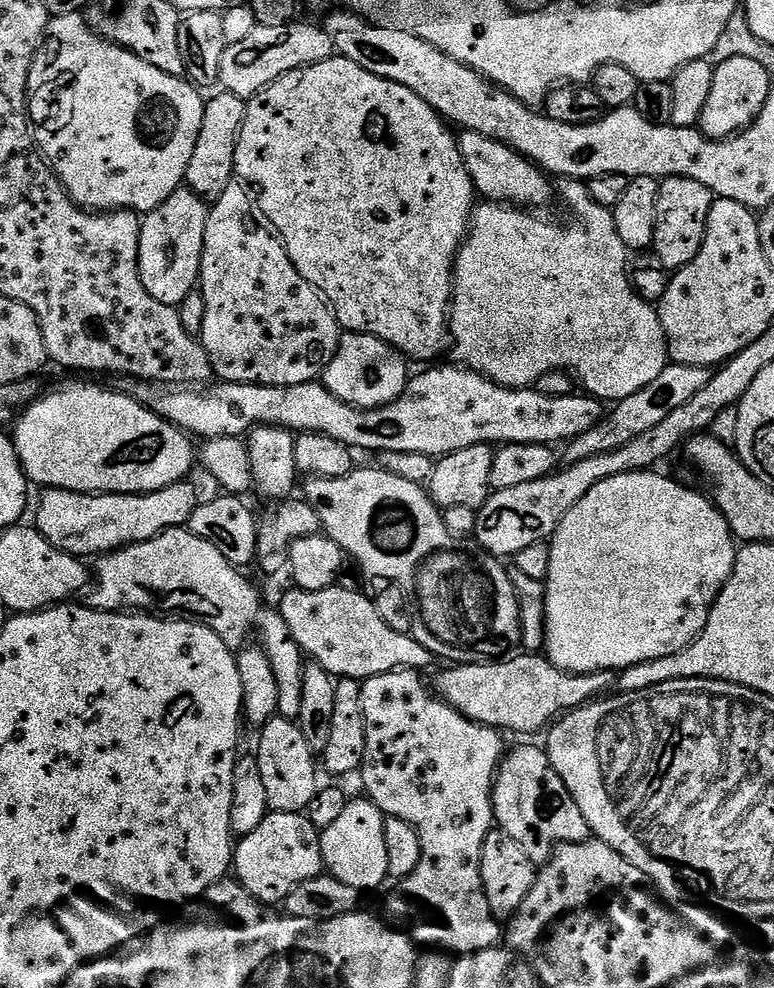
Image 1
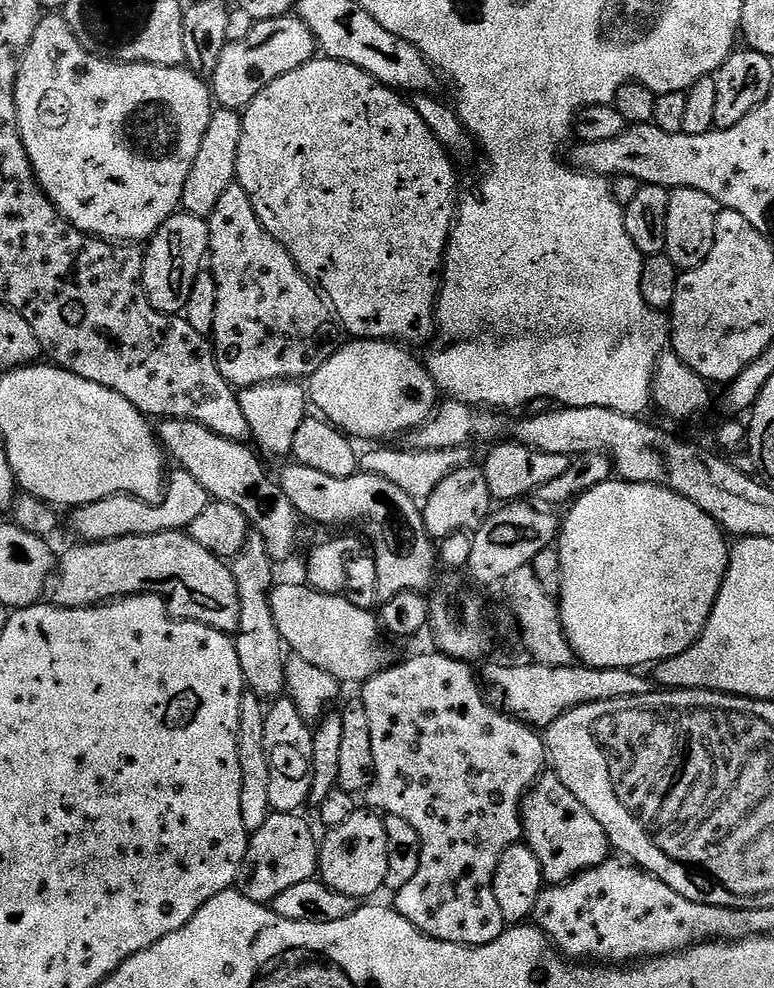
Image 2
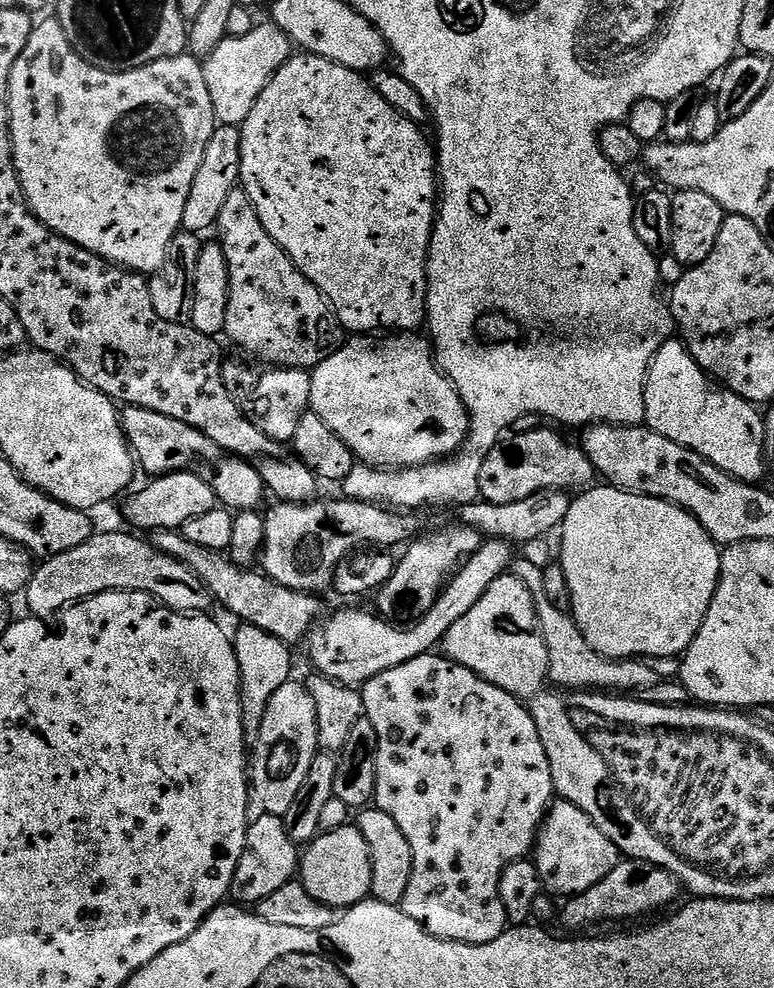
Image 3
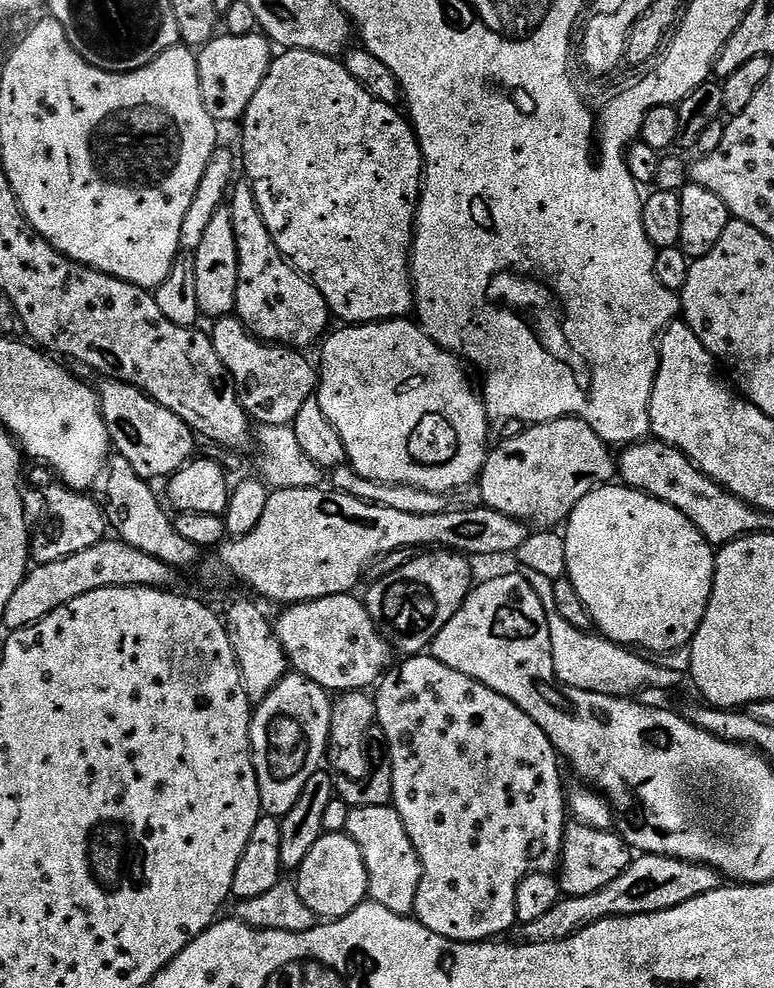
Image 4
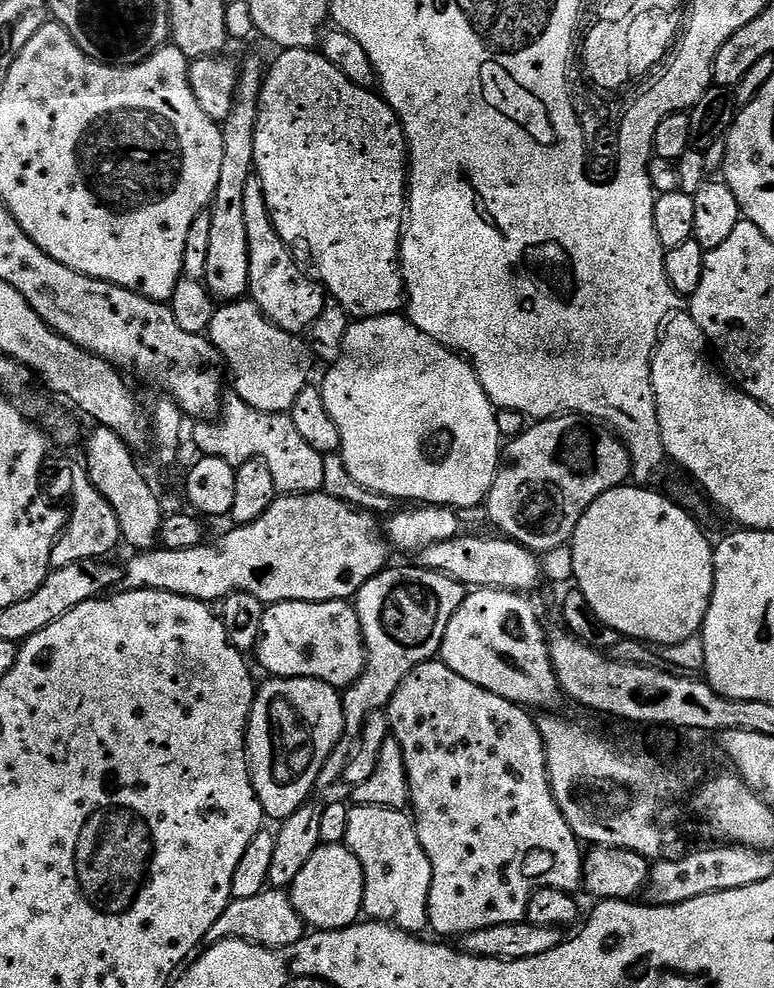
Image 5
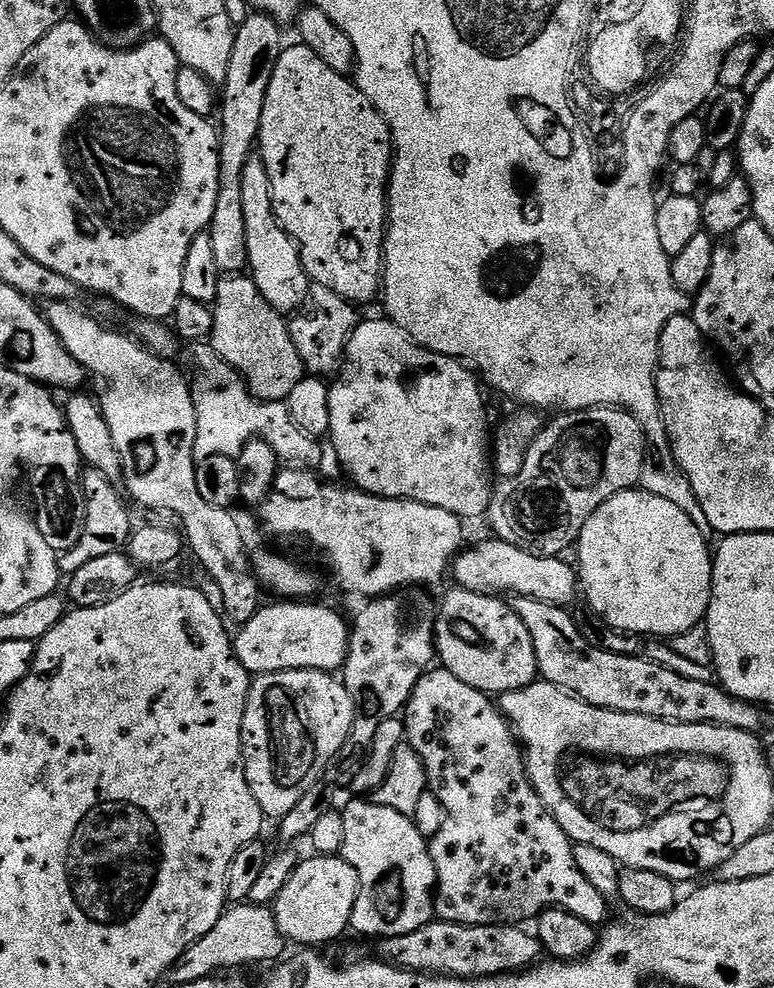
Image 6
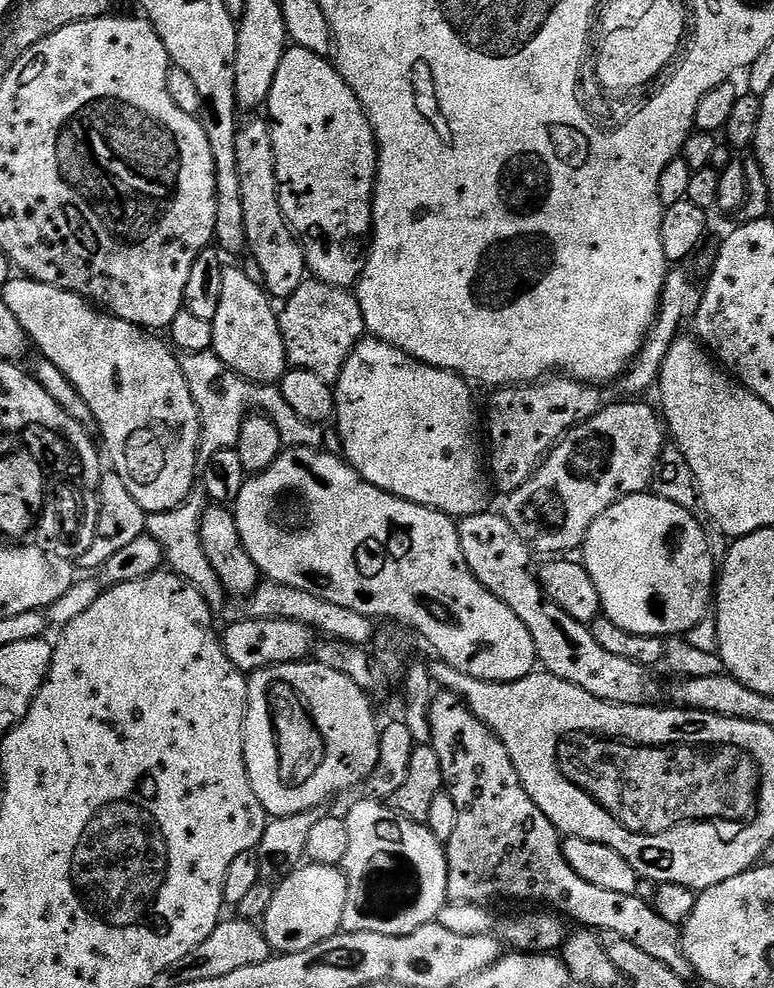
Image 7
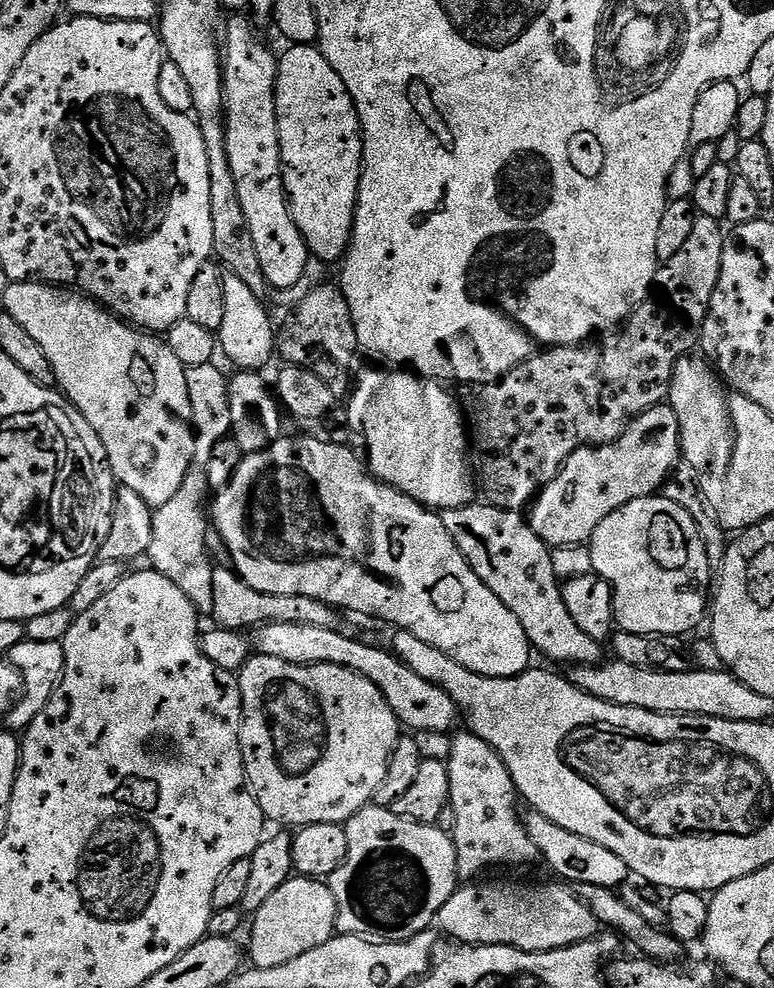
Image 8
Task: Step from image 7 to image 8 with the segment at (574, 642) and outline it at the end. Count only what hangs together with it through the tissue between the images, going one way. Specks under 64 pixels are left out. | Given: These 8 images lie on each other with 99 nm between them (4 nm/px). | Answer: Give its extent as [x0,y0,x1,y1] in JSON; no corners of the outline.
[442,502,601,666]

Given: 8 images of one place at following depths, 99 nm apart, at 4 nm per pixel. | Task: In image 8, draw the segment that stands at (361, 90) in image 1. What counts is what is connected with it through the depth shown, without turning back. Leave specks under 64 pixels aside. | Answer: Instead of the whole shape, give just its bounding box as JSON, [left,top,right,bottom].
[276,44,364,265]

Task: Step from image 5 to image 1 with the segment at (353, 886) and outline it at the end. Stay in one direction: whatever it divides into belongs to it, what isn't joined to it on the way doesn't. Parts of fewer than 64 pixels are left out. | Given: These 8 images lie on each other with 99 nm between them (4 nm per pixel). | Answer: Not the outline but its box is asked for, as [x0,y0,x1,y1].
[320,799,390,890]

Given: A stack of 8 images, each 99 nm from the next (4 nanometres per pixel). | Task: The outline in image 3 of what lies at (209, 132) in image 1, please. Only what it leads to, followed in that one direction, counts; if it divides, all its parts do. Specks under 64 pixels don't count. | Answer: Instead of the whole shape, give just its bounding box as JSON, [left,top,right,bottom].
[182,124,242,234]

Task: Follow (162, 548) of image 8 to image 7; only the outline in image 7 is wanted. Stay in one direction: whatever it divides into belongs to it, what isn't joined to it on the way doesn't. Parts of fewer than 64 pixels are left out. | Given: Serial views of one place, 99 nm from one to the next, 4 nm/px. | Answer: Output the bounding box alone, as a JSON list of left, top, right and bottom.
[145,350,340,616]

